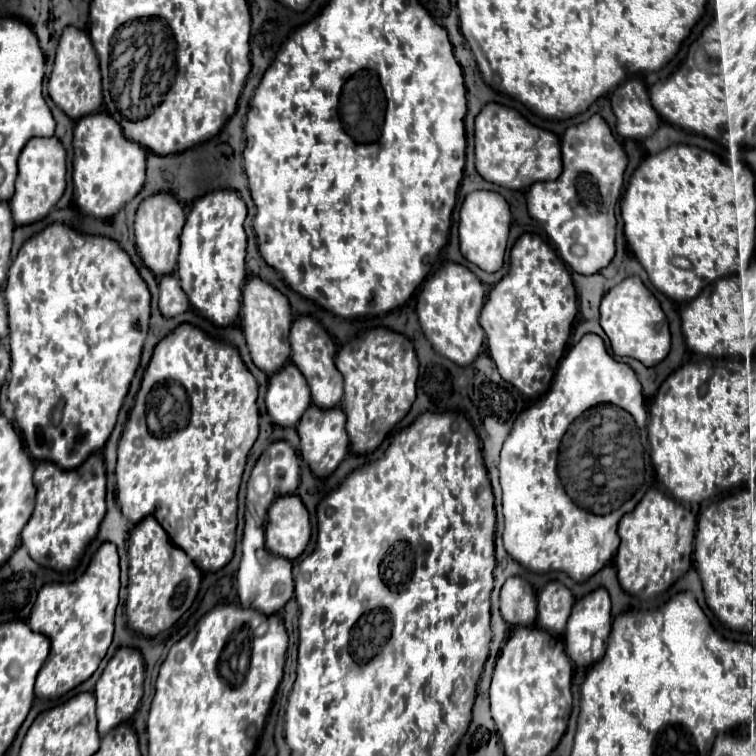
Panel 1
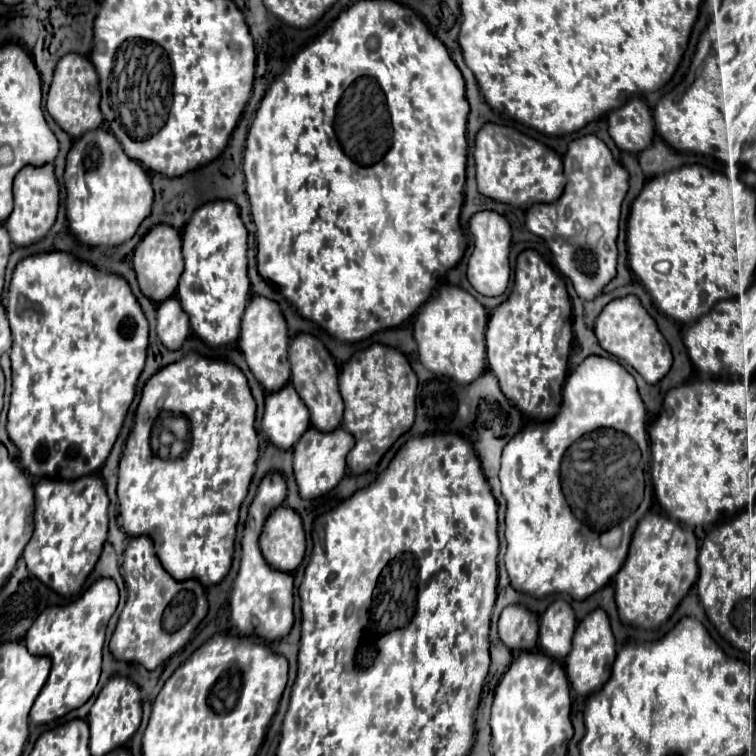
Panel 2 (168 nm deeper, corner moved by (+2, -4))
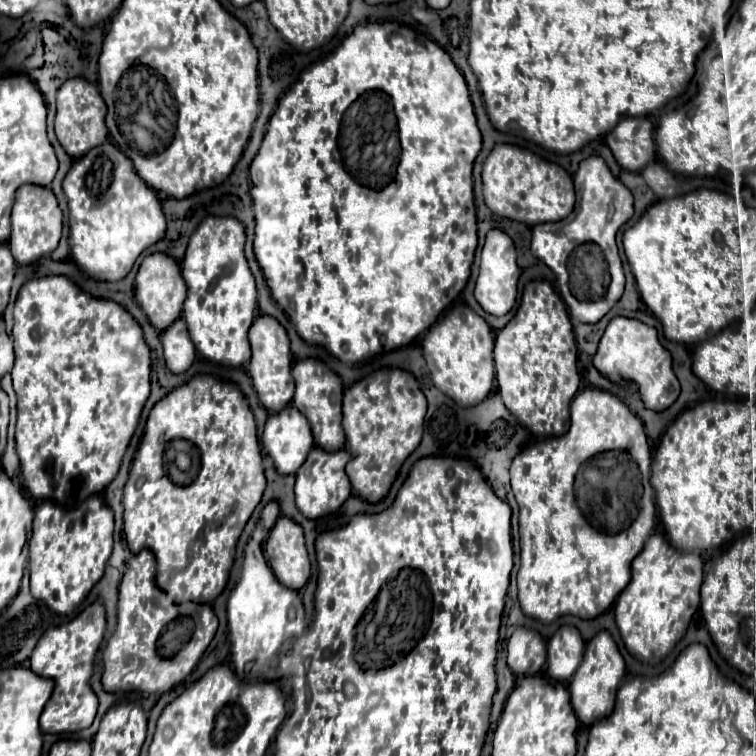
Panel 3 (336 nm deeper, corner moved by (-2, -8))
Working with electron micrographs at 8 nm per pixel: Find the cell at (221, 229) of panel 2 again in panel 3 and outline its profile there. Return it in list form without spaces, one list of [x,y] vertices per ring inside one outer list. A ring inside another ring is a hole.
[[[206,217],[196,231],[192,233],[188,241],[186,255],[180,263],[182,275],[188,285],[188,295],[184,301],[184,311],[182,317],[188,325],[190,337],[196,345],[196,349],[210,361],[216,361],[220,365],[230,365],[230,367],[240,367],[250,359],[250,343],[248,343],[248,329],[256,317],[256,285],[254,277],[250,273],[248,261],[244,257],[244,225],[236,221],[236,217]]]

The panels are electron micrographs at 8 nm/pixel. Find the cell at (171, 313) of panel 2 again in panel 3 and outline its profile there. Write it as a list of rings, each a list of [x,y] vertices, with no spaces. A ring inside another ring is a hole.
[[[176,319],[168,329],[164,329],[164,333],[160,333],[160,341],[166,365],[172,373],[182,373],[192,365],[196,349],[192,349],[192,339],[188,337],[188,329],[182,319]]]

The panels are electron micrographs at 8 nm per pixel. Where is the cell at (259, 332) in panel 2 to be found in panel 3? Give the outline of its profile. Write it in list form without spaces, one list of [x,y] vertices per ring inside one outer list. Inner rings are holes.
[[[258,315],[252,323],[252,329],[248,331],[248,339],[252,345],[252,359],[248,363],[248,371],[254,383],[254,389],[258,391],[260,403],[270,411],[276,413],[284,409],[292,397],[294,397],[294,381],[292,381],[292,351],[290,351],[290,339],[286,335],[286,329],[270,315]]]

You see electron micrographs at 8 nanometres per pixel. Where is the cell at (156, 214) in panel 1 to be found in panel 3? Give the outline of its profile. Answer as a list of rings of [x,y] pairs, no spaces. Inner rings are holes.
[[[152,253],[148,257],[144,257],[144,261],[140,263],[138,275],[136,275],[136,299],[140,303],[140,307],[144,309],[144,313],[148,315],[148,319],[152,321],[152,325],[158,331],[164,331],[168,325],[172,325],[172,321],[176,317],[180,317],[182,313],[182,303],[186,297],[186,285],[184,285],[184,277],[180,273],[178,263],[168,257],[166,253]]]

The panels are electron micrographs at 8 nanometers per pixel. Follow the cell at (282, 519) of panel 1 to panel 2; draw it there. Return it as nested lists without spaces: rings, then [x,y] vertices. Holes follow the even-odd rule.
[[[286,505],[274,509],[262,529],[260,549],[268,565],[272,565],[274,569],[286,573],[296,571],[306,553],[300,515]]]

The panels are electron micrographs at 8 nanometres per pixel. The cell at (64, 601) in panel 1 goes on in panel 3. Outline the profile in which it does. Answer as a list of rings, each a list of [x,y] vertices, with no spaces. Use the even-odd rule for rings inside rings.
[[[96,601],[88,605],[76,619],[66,625],[50,627],[44,631],[30,657],[30,669],[42,677],[54,679],[54,693],[40,715],[40,727],[44,733],[82,731],[92,725],[98,711],[98,697],[92,691],[90,679],[94,675],[94,661],[106,631],[104,603]]]

